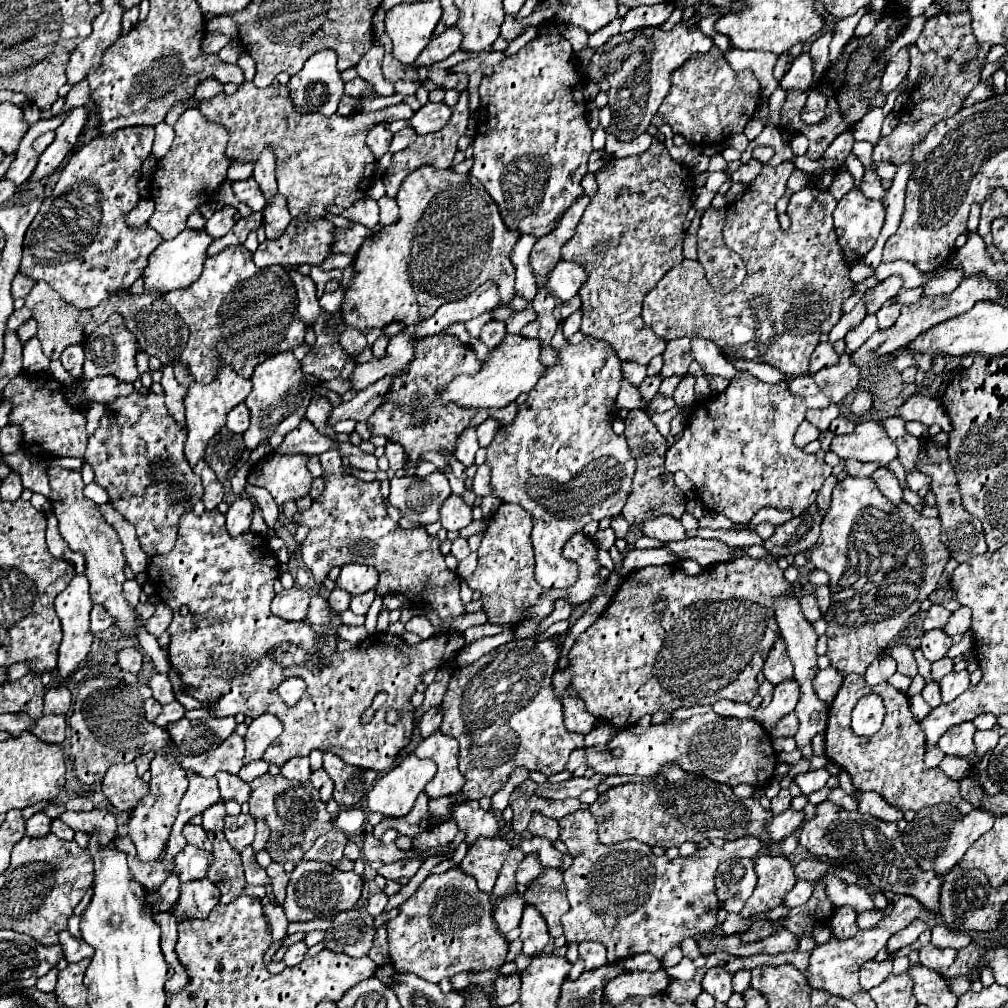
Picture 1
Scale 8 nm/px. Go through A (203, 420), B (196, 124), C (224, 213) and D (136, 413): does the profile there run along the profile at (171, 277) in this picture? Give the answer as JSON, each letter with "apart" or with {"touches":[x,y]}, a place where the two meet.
{"A":"apart","B":{"touches":[175,235]},"C":{"touches":[208,233]},"D":"apart"}

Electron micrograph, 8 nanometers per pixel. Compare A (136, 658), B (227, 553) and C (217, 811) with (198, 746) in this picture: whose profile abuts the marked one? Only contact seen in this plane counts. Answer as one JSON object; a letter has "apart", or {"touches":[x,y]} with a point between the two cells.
{"A":"apart","B":{"touches":[224,716]},"C":"apart"}

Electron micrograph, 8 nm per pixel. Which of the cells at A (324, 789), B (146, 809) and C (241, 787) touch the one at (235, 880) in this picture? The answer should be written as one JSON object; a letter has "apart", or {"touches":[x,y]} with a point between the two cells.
{"A":"apart","B":"apart","C":"apart"}

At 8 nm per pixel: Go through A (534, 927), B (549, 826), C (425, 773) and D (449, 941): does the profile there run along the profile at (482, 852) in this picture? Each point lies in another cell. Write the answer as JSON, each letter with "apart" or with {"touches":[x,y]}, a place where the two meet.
{"A":"apart","B":"apart","C":"apart","D":{"touches":[475,880]}}

